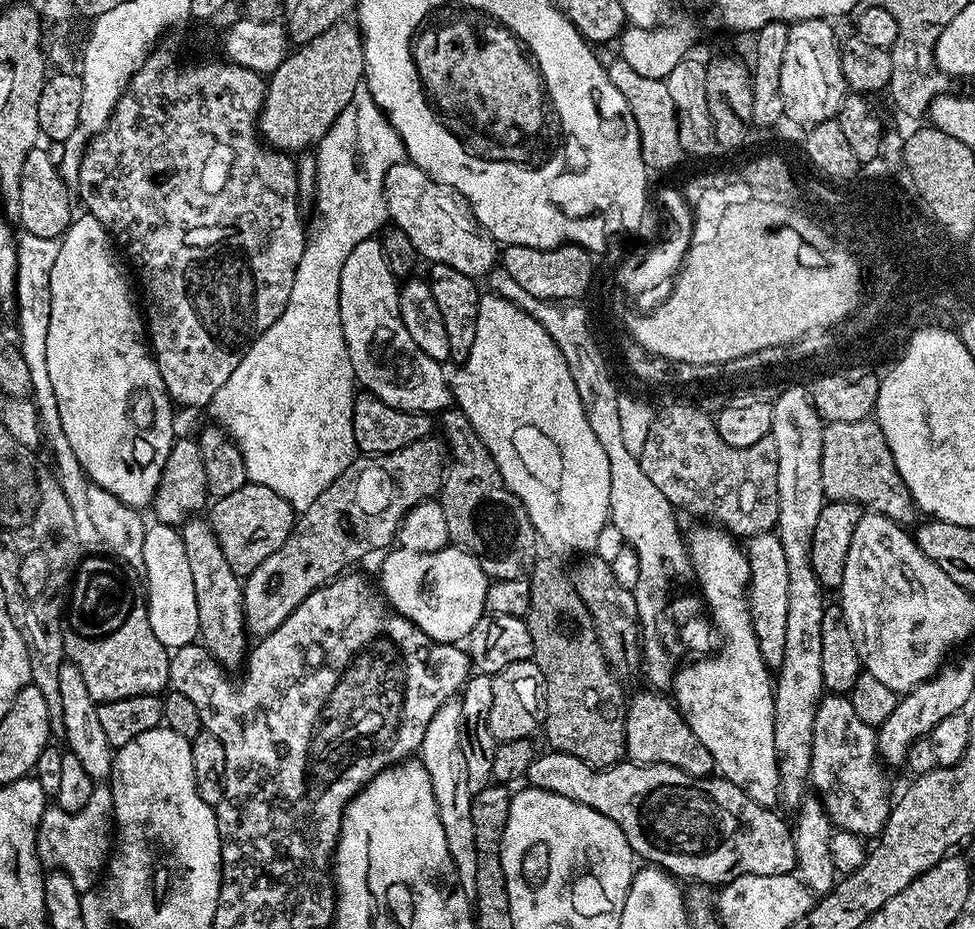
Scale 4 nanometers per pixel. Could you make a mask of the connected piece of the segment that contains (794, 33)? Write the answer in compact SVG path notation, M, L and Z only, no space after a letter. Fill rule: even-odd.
M827 19L798 20L789 27L789 45L782 58L782 102L789 121L795 116L824 116L833 119L843 106L846 85L840 61L841 41Z

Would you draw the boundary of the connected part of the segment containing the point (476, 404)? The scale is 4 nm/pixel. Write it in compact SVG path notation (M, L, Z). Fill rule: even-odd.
M484 294L481 295L478 306L478 334L474 334L474 346L470 346L470 354L463 360L462 368L464 368L464 373L457 380L453 379L450 384L455 407L463 412L464 417L470 421L472 428L480 436L480 440L483 441L485 448L488 449L489 454L500 468L500 473L503 474L508 489L528 509L528 517L532 520L539 539L543 543L545 540L556 552L568 552L571 548L577 548L578 551L584 552L580 554L591 553L596 546L596 533L610 524L608 510L611 486L610 460L588 421L587 410L583 408L582 398L579 397L578 388L575 385L574 368L569 357L556 344L551 334L526 310L519 308L514 301L495 294Z

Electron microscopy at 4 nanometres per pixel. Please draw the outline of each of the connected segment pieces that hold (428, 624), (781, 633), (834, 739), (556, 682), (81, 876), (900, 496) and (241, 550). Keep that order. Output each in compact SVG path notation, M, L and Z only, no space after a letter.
M403 546L397 549L397 552L389 551L389 556L380 564L378 588L387 606L416 624L431 641L443 644L463 641L485 615L486 590L490 583L475 556L455 546L444 548L438 553L438 560L442 567L452 567L456 576L440 576L428 584L429 553L415 552Z
M761 532L749 537L745 547L749 570L749 612L759 650L769 669L777 670L784 658L786 619L788 613L788 565L782 544L774 532Z
M828 694L817 706L814 718L813 734L810 739L810 771L812 784L817 788L819 799L824 805L829 820L837 829L853 832L854 835L867 838L875 837L884 831L884 823L888 820L890 799L888 800L888 780L880 769L881 757L876 749L877 729L873 725L862 722L858 714L854 714L851 699L844 694Z
M537 563L530 573L530 611L526 619L532 639L532 659L544 675L546 703L542 716L542 732L548 735L548 740L552 743L549 745L557 752L574 754L574 758L582 758L582 762L592 764L595 768L608 768L612 764L621 763L626 756L626 695L620 689L621 681L608 666L608 659L604 656L596 633L596 625L592 622L588 607L576 592L573 577L569 573L567 576L556 564Z
M107 783L95 785L90 802L77 812L67 812L55 806L45 808L36 833L36 852L41 865L59 870L73 880L80 894L91 892L101 879L110 853L114 848L114 817L112 814L112 789Z
M875 419L834 422L825 427L821 476L824 495L829 501L852 501L867 506L901 526L917 523L917 506L906 482L902 482L902 474L898 474L894 454L890 454L890 446Z
M247 482L240 490L217 499L211 505L210 521L218 545L230 564L230 569L240 578L246 578L256 567L291 534L298 519L297 513L286 498L280 497L269 486Z

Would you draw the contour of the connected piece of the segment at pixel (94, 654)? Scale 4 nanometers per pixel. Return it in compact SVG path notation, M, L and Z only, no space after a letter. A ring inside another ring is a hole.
M138 602L134 605L126 622L122 622L118 630L98 640L75 634L65 635L64 651L67 659L76 664L78 670L82 670L86 690L90 690L90 694L98 702L160 694L169 687L170 652L162 646L162 642L158 642L158 638L154 638L154 630L150 630L147 603Z

